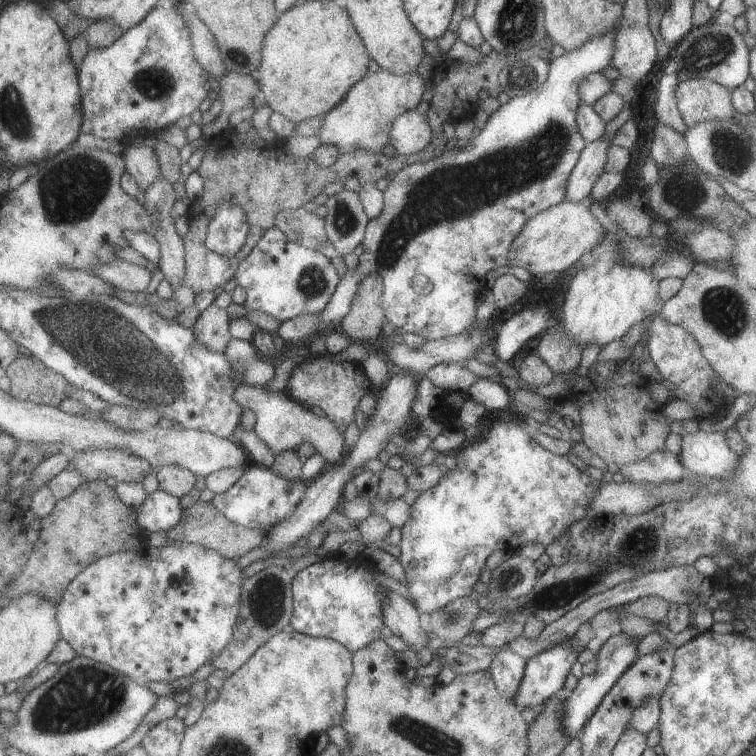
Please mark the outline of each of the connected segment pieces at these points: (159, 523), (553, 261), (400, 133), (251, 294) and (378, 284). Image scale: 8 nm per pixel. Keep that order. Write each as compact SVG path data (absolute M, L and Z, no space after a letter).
M158 490L138 507L141 525L150 533L169 531L176 528L184 518L184 504L175 494Z
M564 199L560 204L550 206L532 216L522 232L512 240L508 250L508 266L522 266L531 275L545 275L548 272L565 272L578 259L585 260L590 252L604 240L607 230L590 212L589 201L572 202Z
M418 109L404 112L393 122L390 140L395 150L405 157L424 150L432 142L432 126Z
M278 226L266 232L249 256L242 261L233 283L247 291L246 313L262 310L282 322L305 314L316 316L326 310L342 282L338 268L326 254L300 242L290 242L288 234Z
M368 274L353 300L353 307L341 324L356 341L375 341L383 333L387 318L382 308L385 284L380 274Z

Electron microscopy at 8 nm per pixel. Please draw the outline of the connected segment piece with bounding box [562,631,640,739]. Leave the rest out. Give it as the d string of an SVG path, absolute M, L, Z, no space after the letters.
M619 631L618 633L612 635L608 640L602 645L597 654L597 670L594 674L583 675L579 678L576 688L572 690L566 702L564 702L564 714L562 714L562 728L564 732L574 738L580 728L584 728L592 714L594 714L596 708L607 692L610 692L610 688L616 684L616 681L623 672L626 672L627 668L631 667L638 660L638 644L640 641L636 636L628 636L626 632Z

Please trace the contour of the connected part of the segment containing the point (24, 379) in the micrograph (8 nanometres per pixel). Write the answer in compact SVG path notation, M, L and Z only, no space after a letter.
M20 354L7 373L13 380L12 394L23 401L59 407L67 398L77 397L82 391L34 354Z

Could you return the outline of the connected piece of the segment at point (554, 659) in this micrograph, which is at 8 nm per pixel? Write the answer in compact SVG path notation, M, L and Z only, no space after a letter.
M573 638L546 652L529 657L524 678L521 680L513 703L520 709L538 710L566 681L570 668L578 660L579 652L572 647Z

